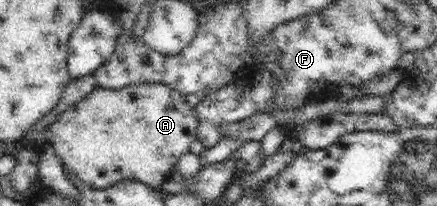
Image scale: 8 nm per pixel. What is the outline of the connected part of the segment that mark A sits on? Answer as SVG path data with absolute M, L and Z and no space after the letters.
M140 82L140 84L132 84L130 86L120 87L118 90L111 88L96 87L84 100L76 102L72 108L68 108L66 112L62 112L56 122L48 124L46 131L43 133L43 140L37 146L44 146L44 143L50 144L55 150L56 155L60 158L66 173L78 176L83 182L95 190L106 190L115 186L118 182L124 180L139 181L144 185L154 189L161 190L164 182L167 182L171 173L176 169L178 158L190 150L190 145L197 138L198 118L194 108L191 108L184 96L178 92L171 92L169 86L160 84L159 82Z

